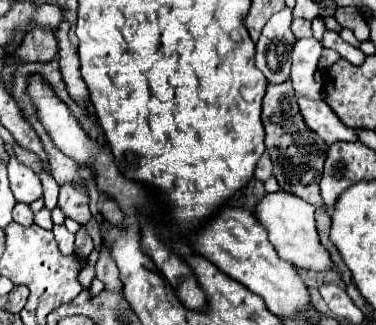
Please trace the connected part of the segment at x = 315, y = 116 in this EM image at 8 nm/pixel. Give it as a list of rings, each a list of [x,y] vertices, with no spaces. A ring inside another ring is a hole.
[[[308,97],[298,99],[302,117],[306,123],[316,131],[326,143],[338,143],[338,141],[358,141],[358,133],[350,127],[346,127],[328,107],[326,101],[314,101]]]

